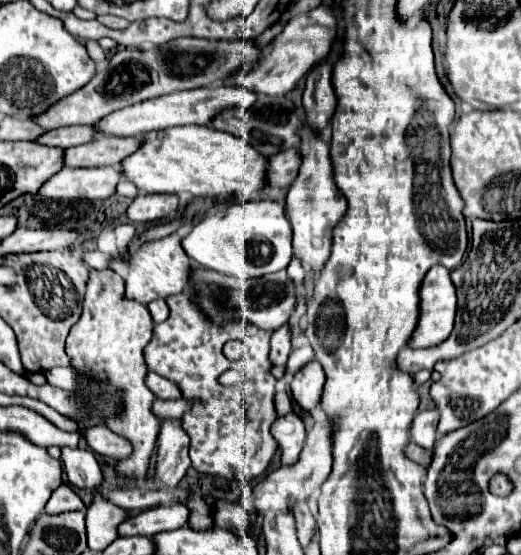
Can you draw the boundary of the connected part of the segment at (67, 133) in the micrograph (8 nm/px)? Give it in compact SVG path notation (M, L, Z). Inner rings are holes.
M68 126L68 128L56 128L52 132L44 132L36 142L42 146L56 146L56 148L70 148L84 142L90 142L94 138L92 126Z

